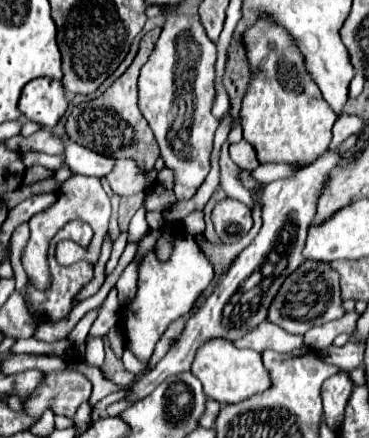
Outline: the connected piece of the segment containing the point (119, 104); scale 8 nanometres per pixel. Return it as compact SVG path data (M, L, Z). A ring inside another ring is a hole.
M156 27L142 37L136 59L126 69L126 73L118 81L114 81L112 87L102 97L74 107L74 111L70 113L68 123L66 123L66 133L68 133L70 141L74 141L82 147L88 147L92 151L98 151L102 155L114 157L114 159L134 159L144 169L154 167L160 151L158 151L154 133L150 131L150 125L146 123L144 115L138 109L138 75L140 75L142 65L148 61L150 53L160 37L160 31L162 29Z

